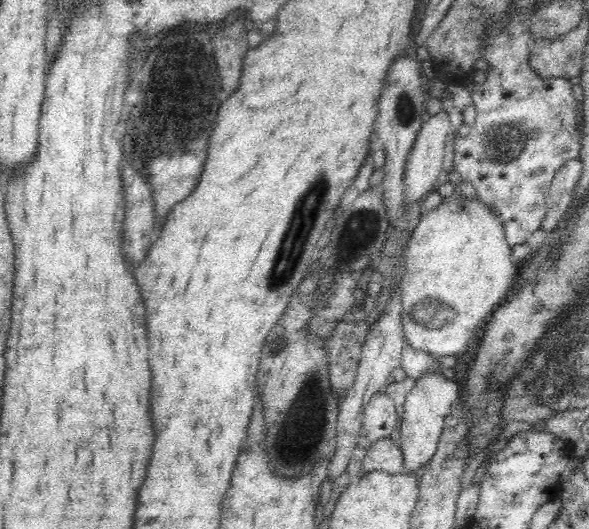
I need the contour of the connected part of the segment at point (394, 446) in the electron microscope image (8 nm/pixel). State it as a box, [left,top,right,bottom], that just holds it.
[354,437,406,480]

